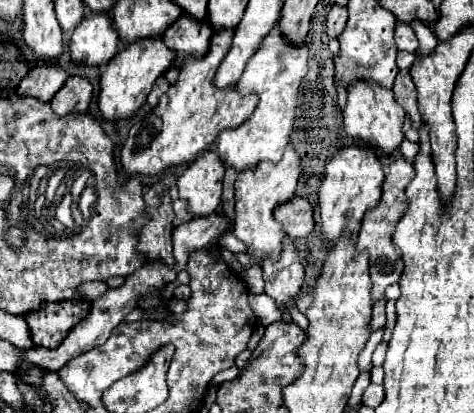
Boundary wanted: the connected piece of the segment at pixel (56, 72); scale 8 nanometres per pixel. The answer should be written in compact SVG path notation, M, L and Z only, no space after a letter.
M41 63L39 67L31 69L29 75L19 83L17 95L35 97L35 99L47 103L63 87L67 77L69 75L65 71L61 71L59 67L53 67L49 63Z

